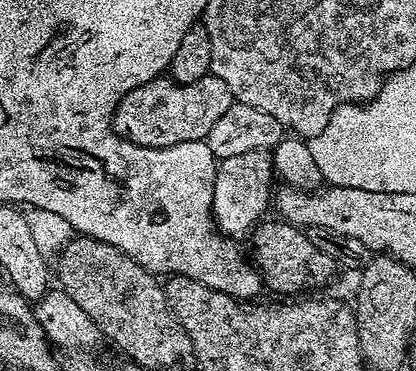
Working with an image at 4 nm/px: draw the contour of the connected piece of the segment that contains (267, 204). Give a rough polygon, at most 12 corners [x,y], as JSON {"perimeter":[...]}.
{"perimeter":[[268,149],[220,158],[213,216],[248,234],[275,193]]}

